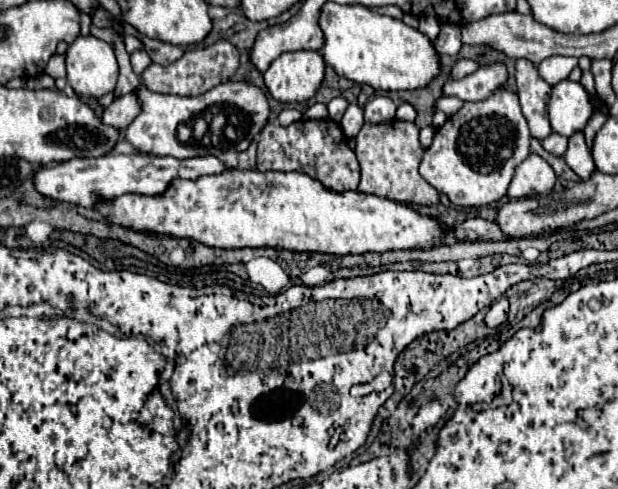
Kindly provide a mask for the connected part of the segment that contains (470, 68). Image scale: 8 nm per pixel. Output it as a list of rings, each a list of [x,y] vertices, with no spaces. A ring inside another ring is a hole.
[[[457,60],[451,68],[451,78],[463,78],[467,74],[473,74],[477,70],[475,60]]]

